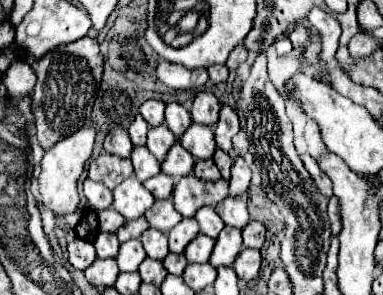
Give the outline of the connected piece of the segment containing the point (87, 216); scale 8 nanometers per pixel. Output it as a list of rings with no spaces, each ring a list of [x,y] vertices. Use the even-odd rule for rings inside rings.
[[[84,209],[82,211],[82,219],[80,223],[74,227],[76,235],[86,239],[86,241],[94,241],[94,237],[98,235],[98,217],[96,217],[96,211],[94,209]]]

